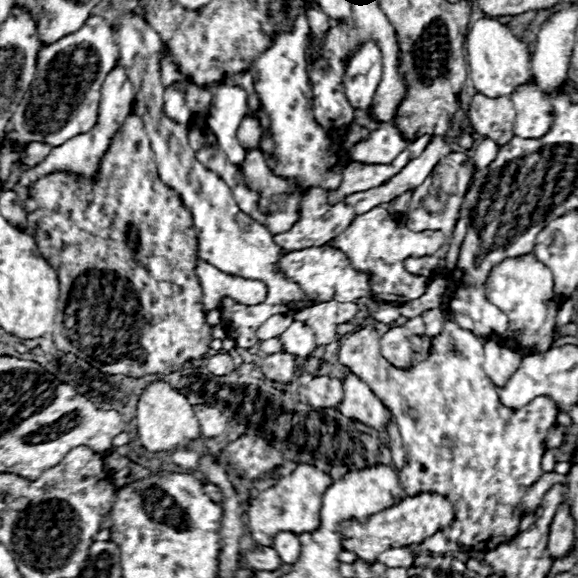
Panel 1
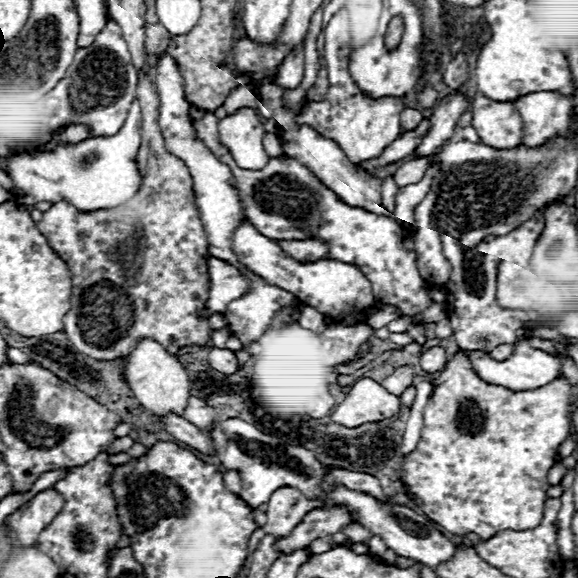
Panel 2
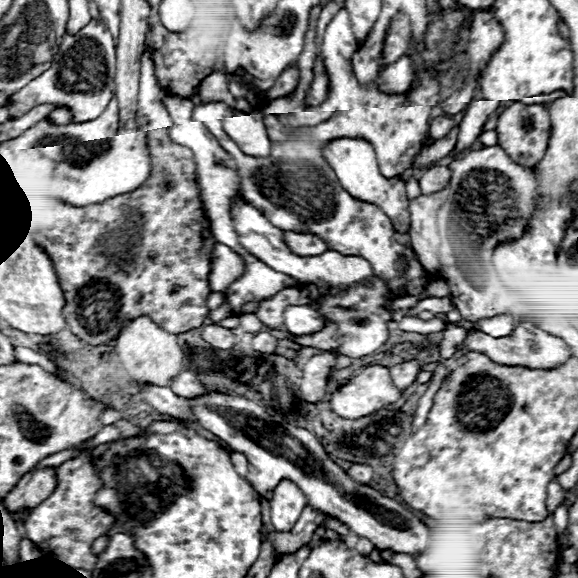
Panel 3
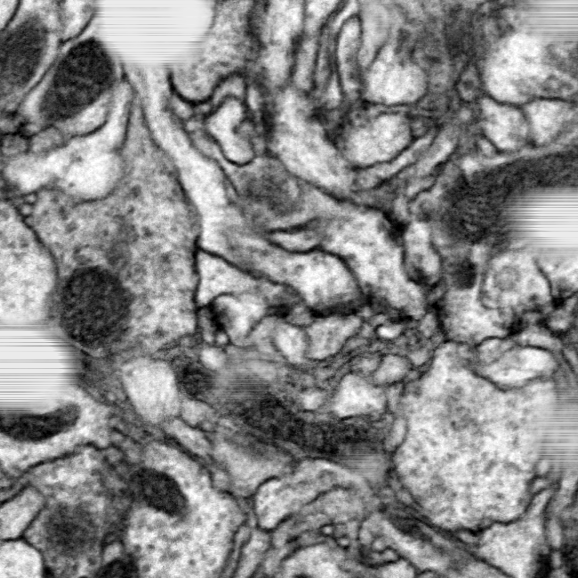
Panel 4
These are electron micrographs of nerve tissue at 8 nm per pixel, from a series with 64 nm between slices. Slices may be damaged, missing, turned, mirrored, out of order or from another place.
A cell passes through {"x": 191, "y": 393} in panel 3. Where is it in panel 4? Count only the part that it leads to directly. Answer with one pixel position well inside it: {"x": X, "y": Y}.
{"x": 195, "y": 413}

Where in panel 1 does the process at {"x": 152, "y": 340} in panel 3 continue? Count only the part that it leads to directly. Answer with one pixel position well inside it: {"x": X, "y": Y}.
{"x": 166, "y": 425}

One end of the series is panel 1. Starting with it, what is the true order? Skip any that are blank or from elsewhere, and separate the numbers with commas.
1, 4, 2, 3

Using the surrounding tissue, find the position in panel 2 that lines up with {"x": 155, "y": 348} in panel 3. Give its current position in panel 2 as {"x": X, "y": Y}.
{"x": 159, "y": 364}

